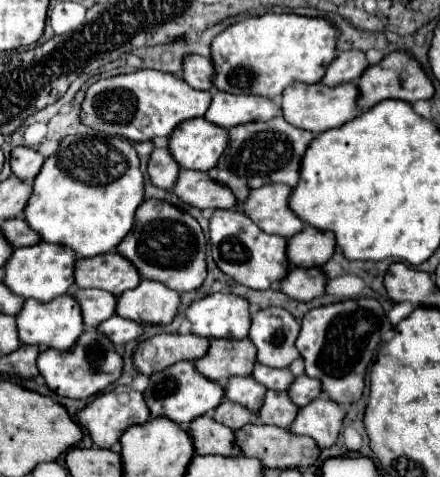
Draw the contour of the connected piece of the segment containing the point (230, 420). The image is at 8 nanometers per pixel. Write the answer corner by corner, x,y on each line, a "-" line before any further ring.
224,399
210,415
214,421
220,421
222,425
228,425
234,431
242,429
246,423
258,423
258,413
252,413
246,407
232,403
228,399

